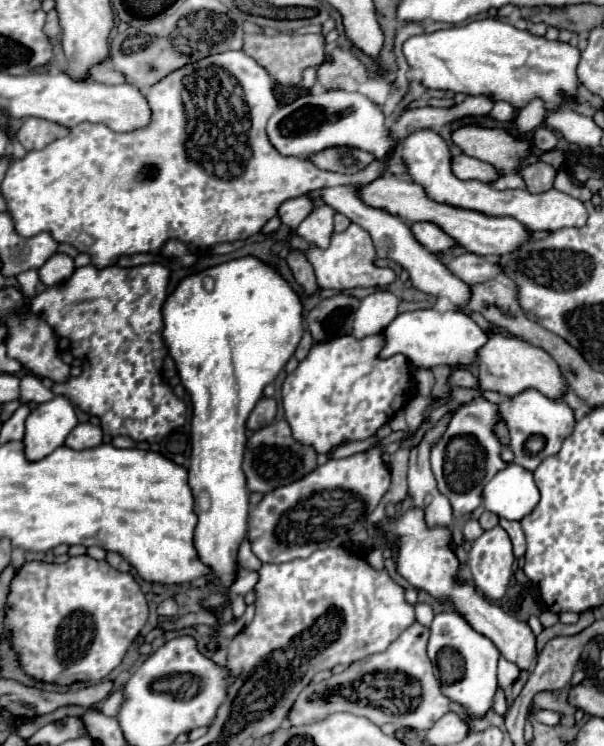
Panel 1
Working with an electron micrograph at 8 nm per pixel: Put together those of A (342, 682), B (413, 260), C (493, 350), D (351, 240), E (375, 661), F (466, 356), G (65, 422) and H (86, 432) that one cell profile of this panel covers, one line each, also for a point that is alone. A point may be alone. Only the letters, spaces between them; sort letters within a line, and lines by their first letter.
A E
B
C
D
F
G
H

